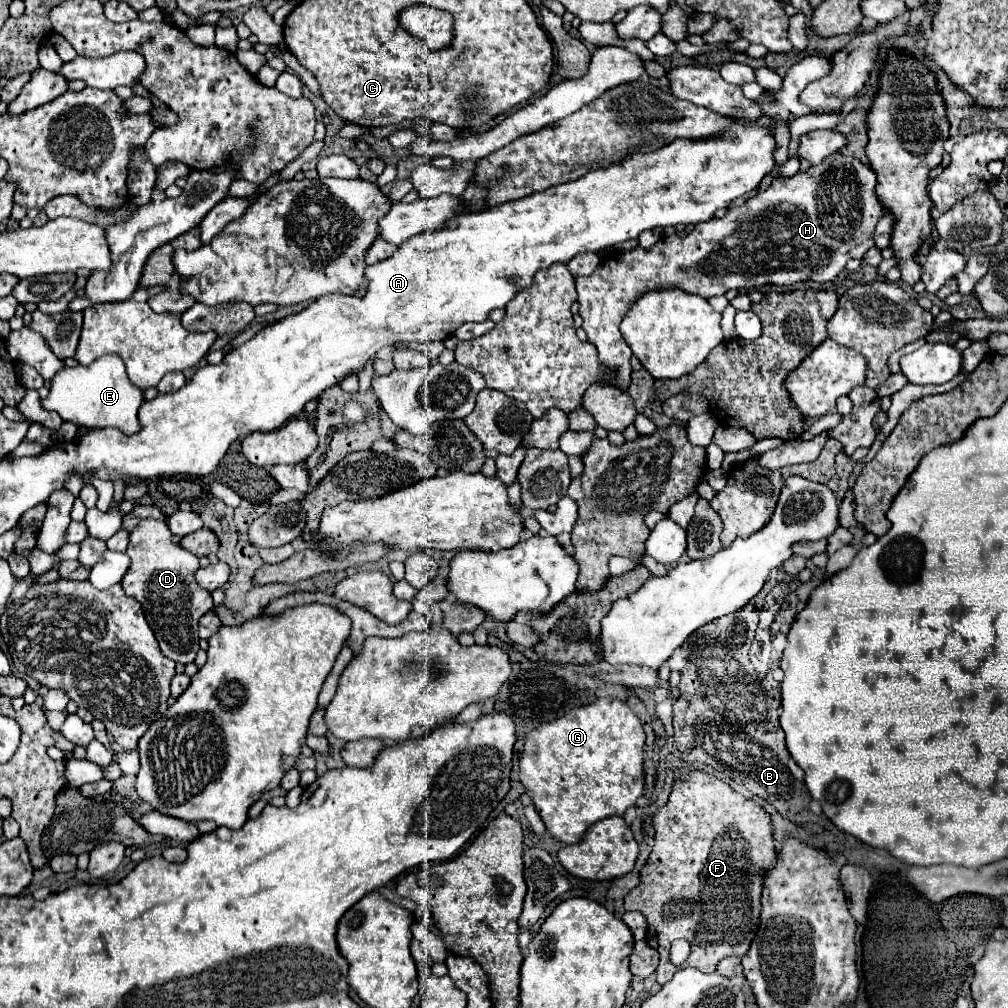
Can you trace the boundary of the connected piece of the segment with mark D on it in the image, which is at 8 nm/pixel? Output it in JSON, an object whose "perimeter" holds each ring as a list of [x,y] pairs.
{"perimeter":[[[142,520],[130,534],[126,554],[132,564],[122,580],[122,588],[142,604],[162,654],[180,664],[194,662],[196,652],[200,650],[198,620],[214,608],[212,596],[194,580],[194,572],[200,568],[198,556],[190,554],[180,544],[174,544],[172,532],[162,520]]]}

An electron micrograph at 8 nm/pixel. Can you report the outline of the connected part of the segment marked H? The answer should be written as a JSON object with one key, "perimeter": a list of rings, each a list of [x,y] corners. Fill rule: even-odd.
{"perimeter":[[[836,152],[828,156],[824,164],[810,166],[794,176],[776,178],[764,192],[756,194],[756,198],[750,198],[742,206],[730,208],[724,218],[712,218],[710,222],[694,226],[694,230],[682,238],[678,234],[664,236],[648,250],[636,246],[634,250],[622,250],[616,256],[606,258],[590,276],[576,276],[580,316],[584,320],[582,328],[588,336],[588,342],[596,346],[602,368],[612,374],[596,382],[612,384],[622,392],[630,386],[632,350],[624,338],[620,338],[618,326],[632,304],[646,292],[680,288],[690,294],[712,298],[722,296],[728,290],[758,288],[766,284],[788,286],[802,280],[832,282],[844,270],[850,258],[862,258],[874,246],[872,234],[882,214],[884,208],[876,198],[876,174],[858,158]]]}

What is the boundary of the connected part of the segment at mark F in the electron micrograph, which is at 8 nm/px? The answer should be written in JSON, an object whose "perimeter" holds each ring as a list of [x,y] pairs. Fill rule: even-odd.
{"perimeter":[[[690,772],[674,782],[668,804],[654,814],[654,830],[654,848],[640,872],[640,884],[626,894],[624,908],[642,912],[648,922],[646,942],[660,954],[656,982],[666,984],[674,972],[686,966],[714,972],[722,958],[742,958],[760,922],[762,872],[770,870],[776,860],[770,816],[756,802],[736,794],[722,780],[704,772]],[[678,938],[688,940],[692,946],[692,954],[682,966],[670,962],[670,944]]]}

